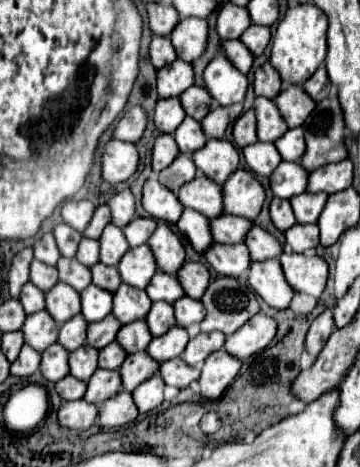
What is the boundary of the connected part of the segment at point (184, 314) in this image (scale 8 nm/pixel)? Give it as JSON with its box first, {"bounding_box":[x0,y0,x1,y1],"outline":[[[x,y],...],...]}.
{"bounding_box":[173,296,205,328],"outline":[[[183,296],[173,306],[175,306],[177,324],[183,328],[187,328],[193,322],[201,322],[205,318],[205,306],[201,304],[201,300],[193,300],[189,296]]]}

